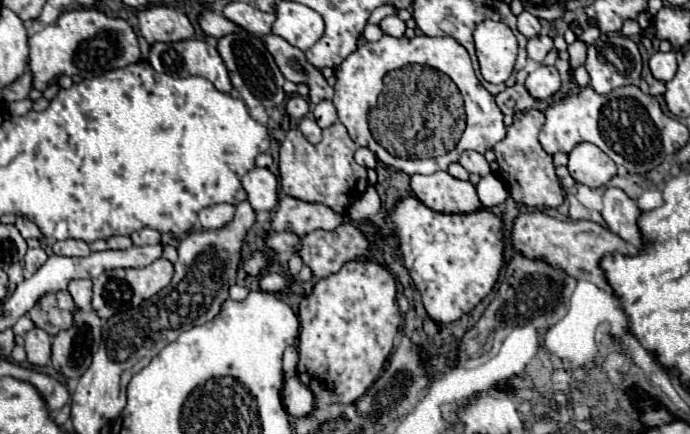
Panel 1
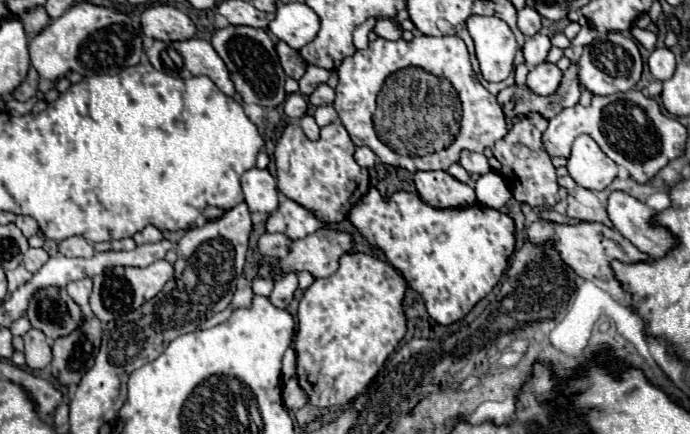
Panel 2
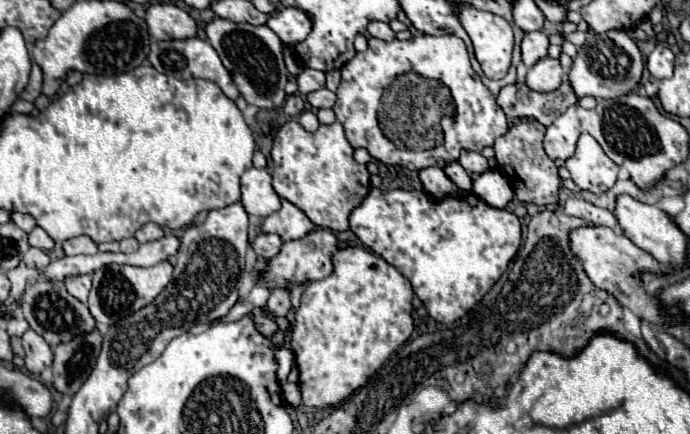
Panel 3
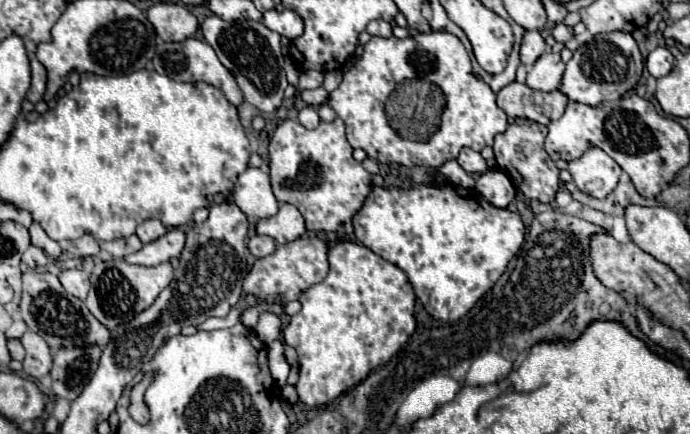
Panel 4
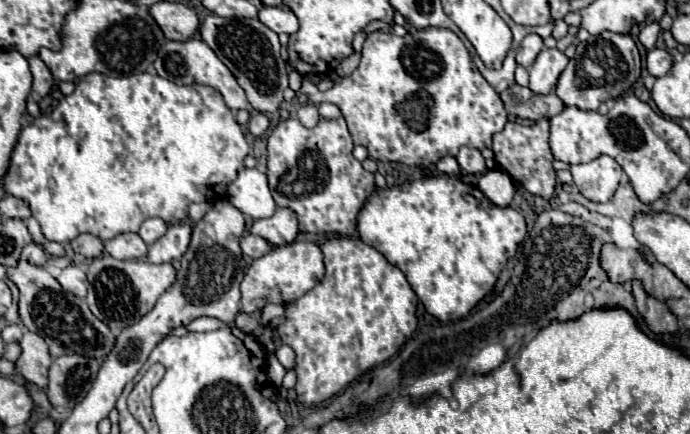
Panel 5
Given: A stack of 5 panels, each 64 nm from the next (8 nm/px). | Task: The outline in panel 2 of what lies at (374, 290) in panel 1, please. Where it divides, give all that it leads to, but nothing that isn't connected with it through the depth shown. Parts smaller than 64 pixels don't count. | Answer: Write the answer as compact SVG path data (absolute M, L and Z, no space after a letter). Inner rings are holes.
M350 252L340 258L340 268L336 274L314 280L314 284L302 294L298 306L298 330L294 336L294 350L298 360L296 376L312 406L328 408L348 404L380 372L386 358L396 350L398 342L406 334L406 314L402 304L404 290L404 278L398 276L390 264L368 254Z

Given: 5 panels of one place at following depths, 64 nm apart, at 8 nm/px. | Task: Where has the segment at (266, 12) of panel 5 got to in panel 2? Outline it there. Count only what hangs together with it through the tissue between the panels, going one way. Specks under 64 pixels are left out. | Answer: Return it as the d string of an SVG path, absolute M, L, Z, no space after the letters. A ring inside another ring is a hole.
M278 4L276 12L278 16L270 22L270 32L278 40L284 40L288 46L300 50L316 38L320 30L320 18L306 4Z

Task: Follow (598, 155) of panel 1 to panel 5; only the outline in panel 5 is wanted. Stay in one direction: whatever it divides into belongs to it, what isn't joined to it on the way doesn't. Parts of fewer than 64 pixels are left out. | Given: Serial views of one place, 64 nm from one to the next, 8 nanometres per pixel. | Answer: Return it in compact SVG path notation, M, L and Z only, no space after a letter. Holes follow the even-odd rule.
M598 156L586 164L568 168L576 188L592 202L608 202L616 192L622 176L620 164L610 156Z

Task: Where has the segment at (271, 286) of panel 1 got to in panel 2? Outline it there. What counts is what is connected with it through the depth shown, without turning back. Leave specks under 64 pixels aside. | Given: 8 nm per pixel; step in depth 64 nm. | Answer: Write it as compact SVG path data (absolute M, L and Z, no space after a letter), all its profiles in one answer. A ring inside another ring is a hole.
M256 278L252 282L254 294L260 294L260 296L270 296L272 288L274 288L274 280L270 280L270 278Z

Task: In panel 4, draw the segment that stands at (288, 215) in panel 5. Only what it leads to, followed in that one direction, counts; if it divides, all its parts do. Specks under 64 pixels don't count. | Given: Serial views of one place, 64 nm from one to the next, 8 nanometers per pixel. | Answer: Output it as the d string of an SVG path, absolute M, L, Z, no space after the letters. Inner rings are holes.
M280 204L278 214L260 220L256 226L256 232L272 236L278 244L286 244L300 238L306 232L304 216L298 212L296 206Z

